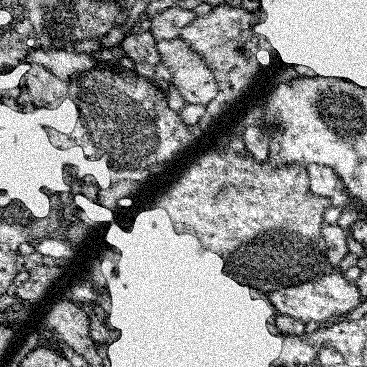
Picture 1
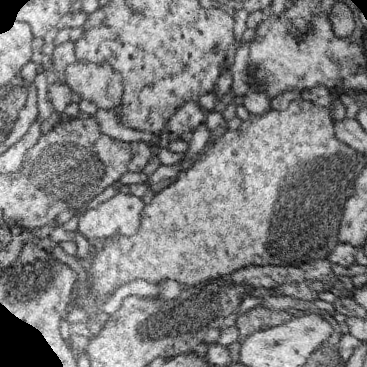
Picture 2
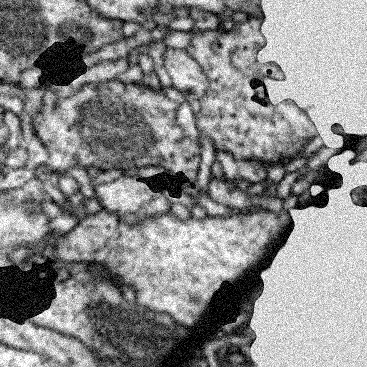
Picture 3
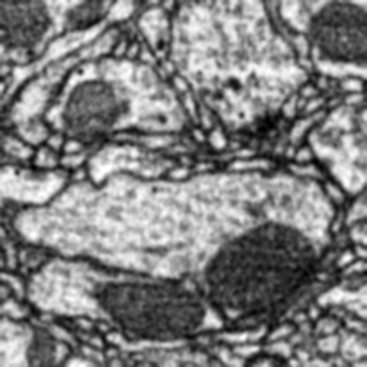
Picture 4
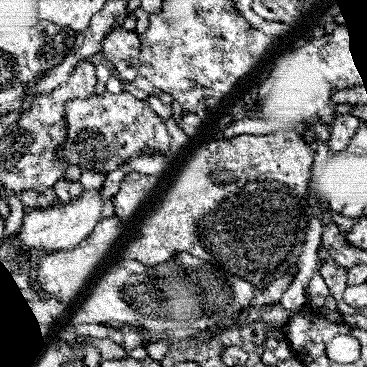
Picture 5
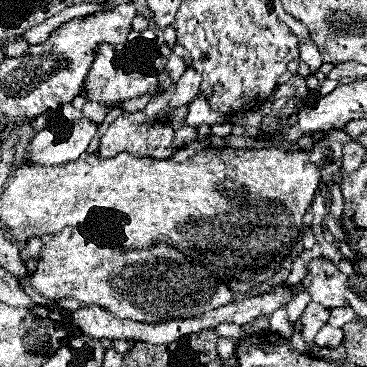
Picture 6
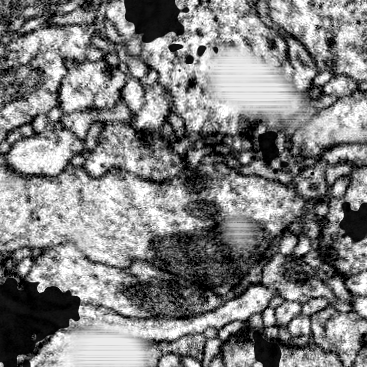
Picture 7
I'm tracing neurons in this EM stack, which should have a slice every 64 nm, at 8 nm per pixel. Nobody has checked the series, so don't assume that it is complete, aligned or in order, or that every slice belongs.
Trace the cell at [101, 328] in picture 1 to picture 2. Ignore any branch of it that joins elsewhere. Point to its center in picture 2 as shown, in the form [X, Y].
[217, 355]

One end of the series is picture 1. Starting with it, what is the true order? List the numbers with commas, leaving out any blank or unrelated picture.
1, 2, 3, 4, 5, 6, 7

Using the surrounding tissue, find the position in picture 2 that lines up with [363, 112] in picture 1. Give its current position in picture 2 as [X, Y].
[315, 20]

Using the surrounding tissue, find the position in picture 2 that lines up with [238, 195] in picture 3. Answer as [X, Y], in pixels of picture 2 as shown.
[191, 145]

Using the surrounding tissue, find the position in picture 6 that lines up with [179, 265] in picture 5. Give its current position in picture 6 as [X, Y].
[165, 257]

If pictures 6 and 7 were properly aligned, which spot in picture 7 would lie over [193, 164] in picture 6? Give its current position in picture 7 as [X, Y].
[181, 187]

